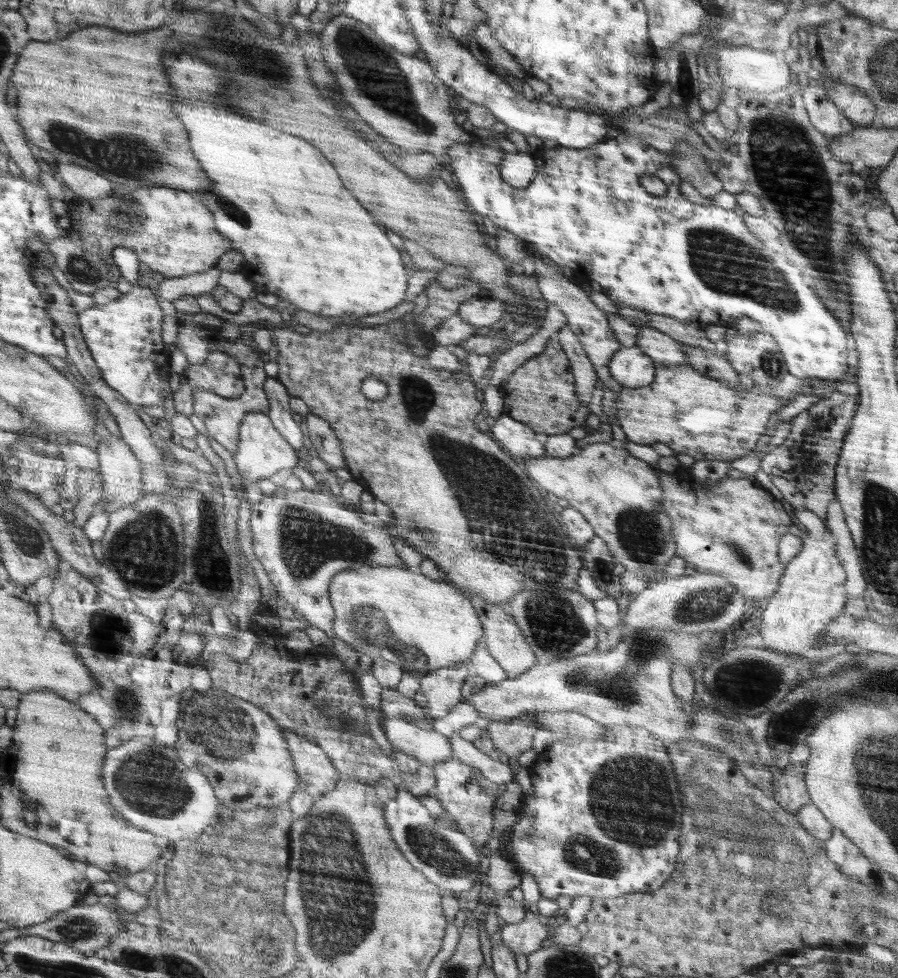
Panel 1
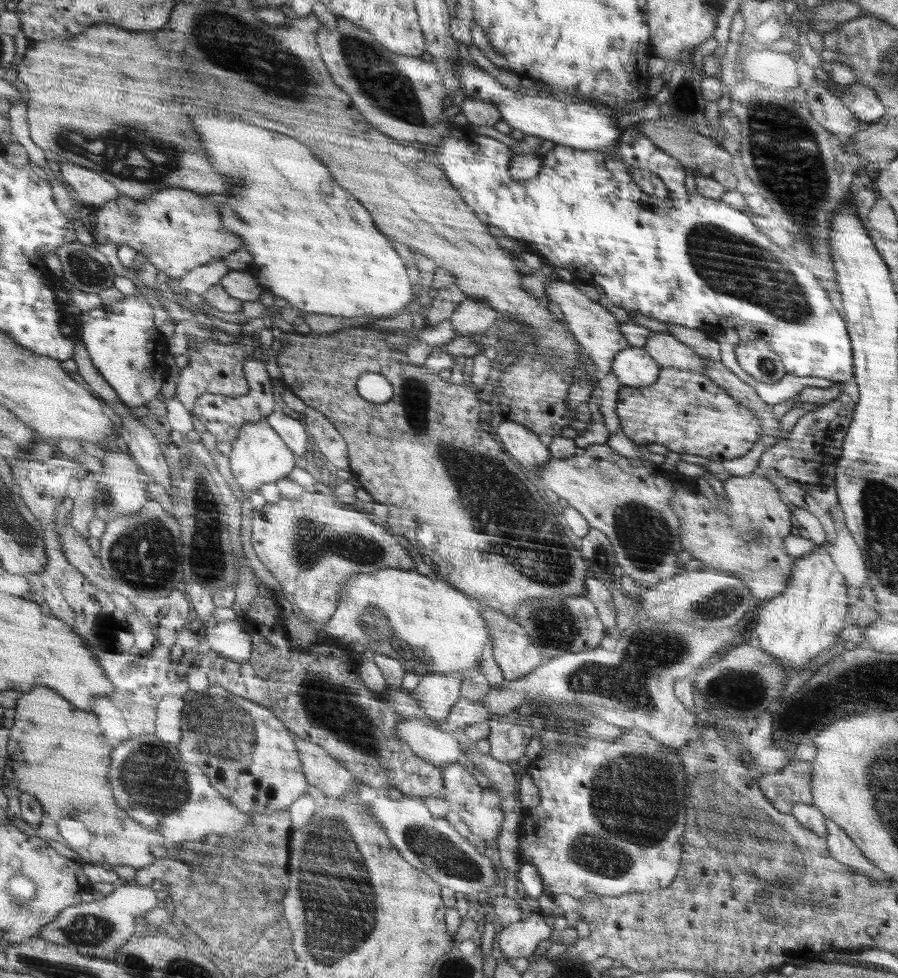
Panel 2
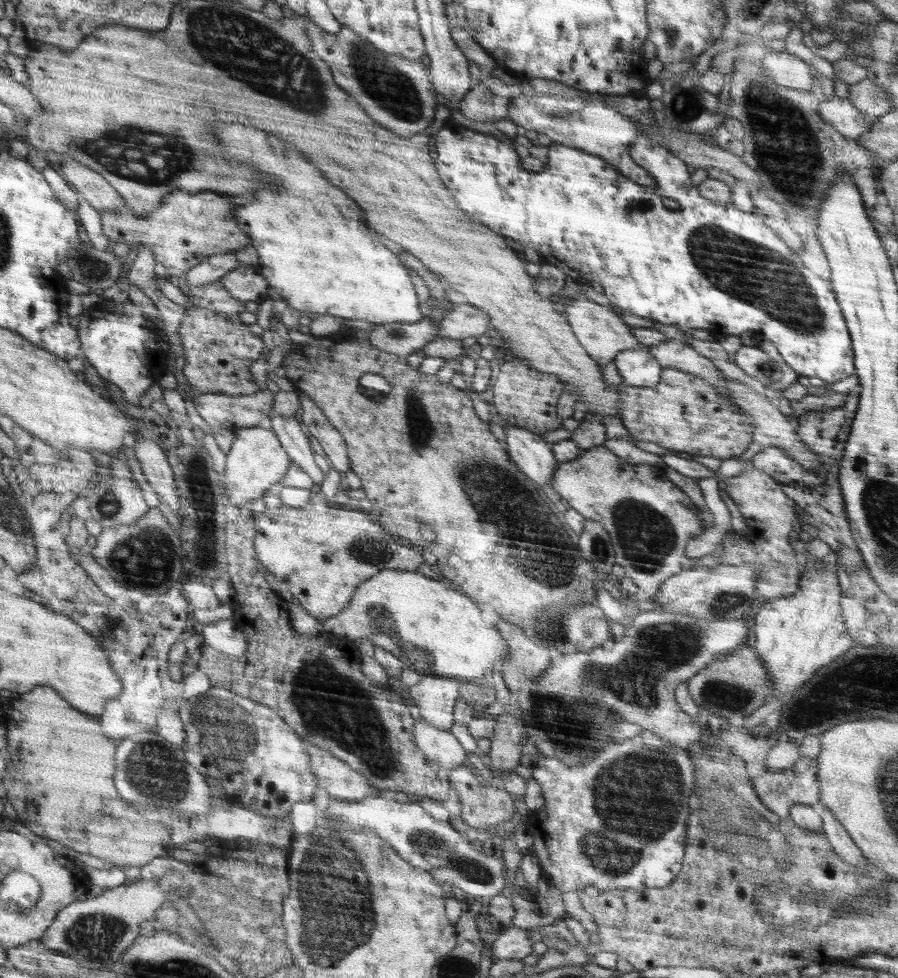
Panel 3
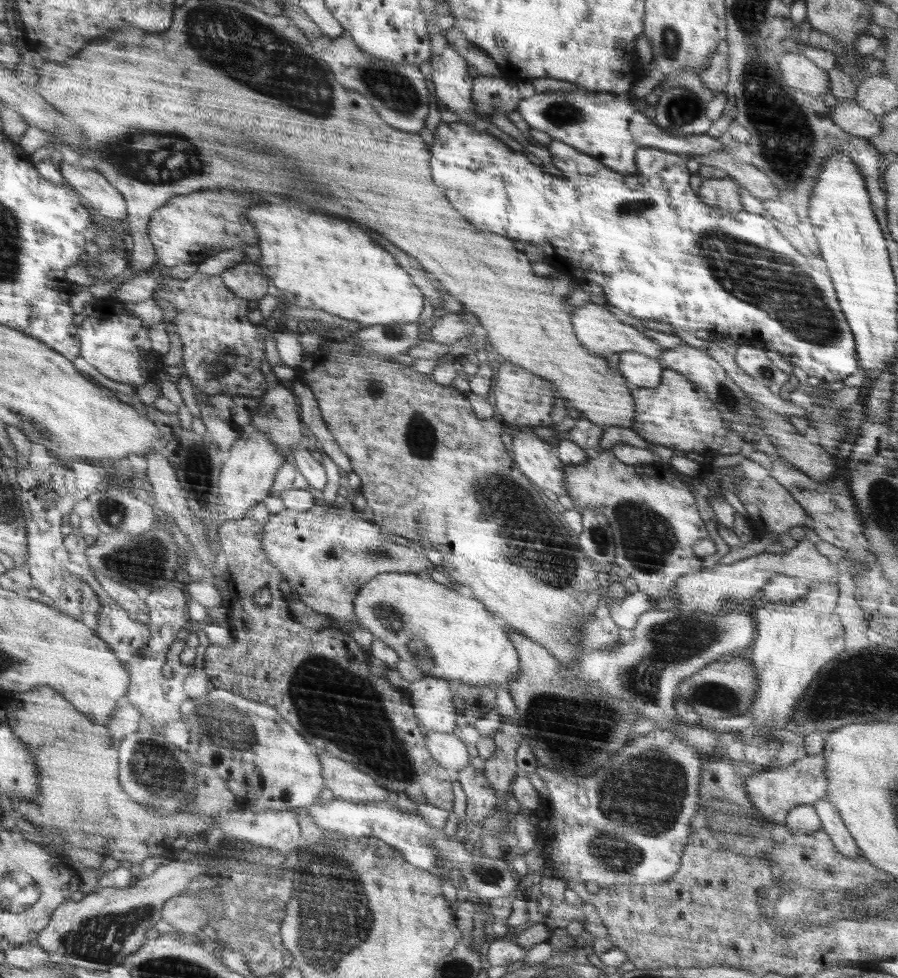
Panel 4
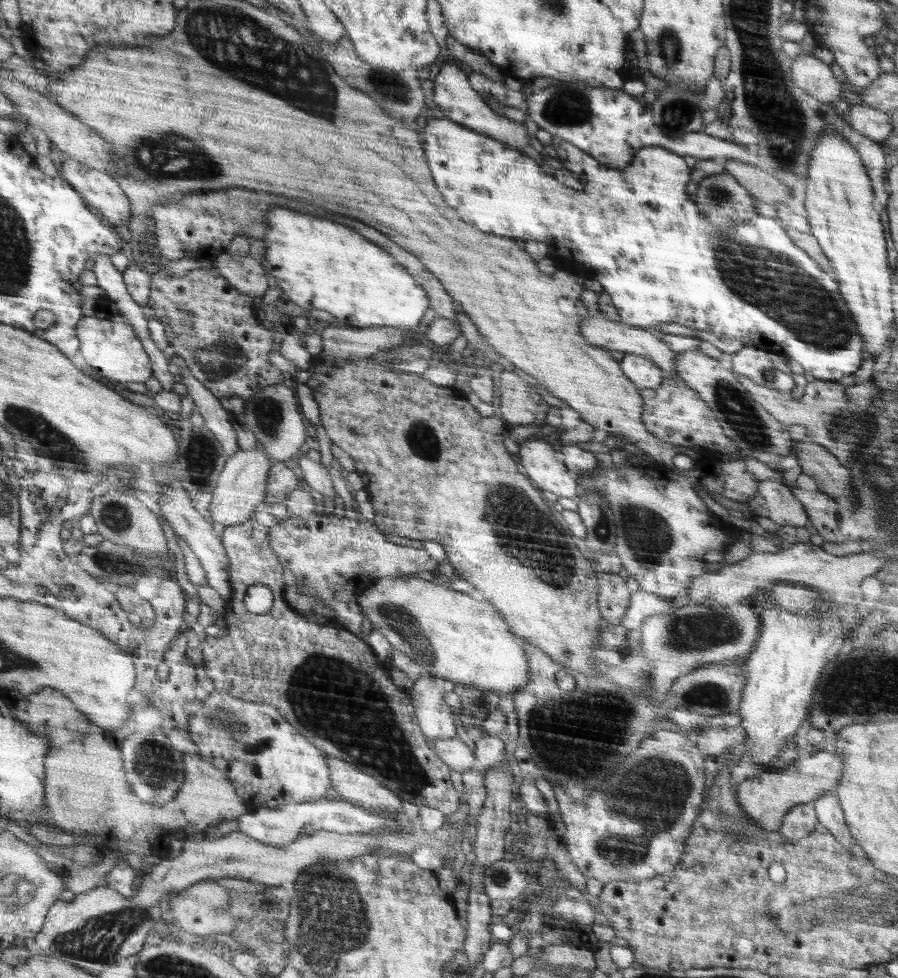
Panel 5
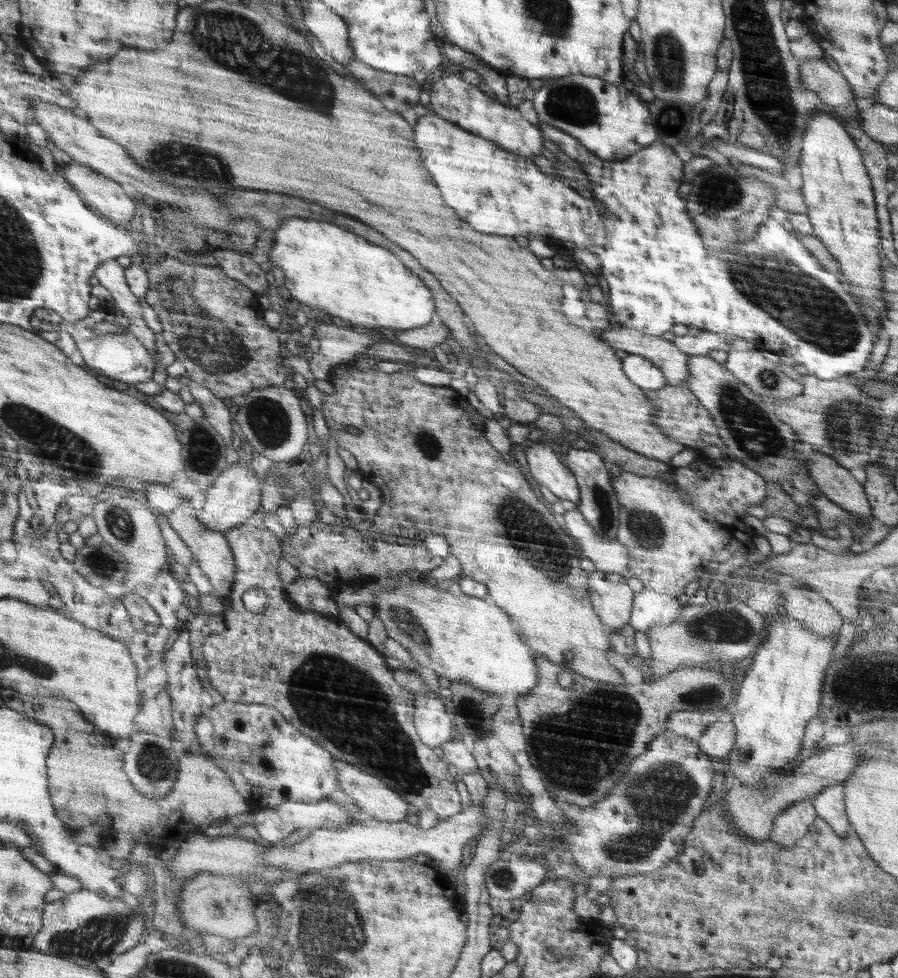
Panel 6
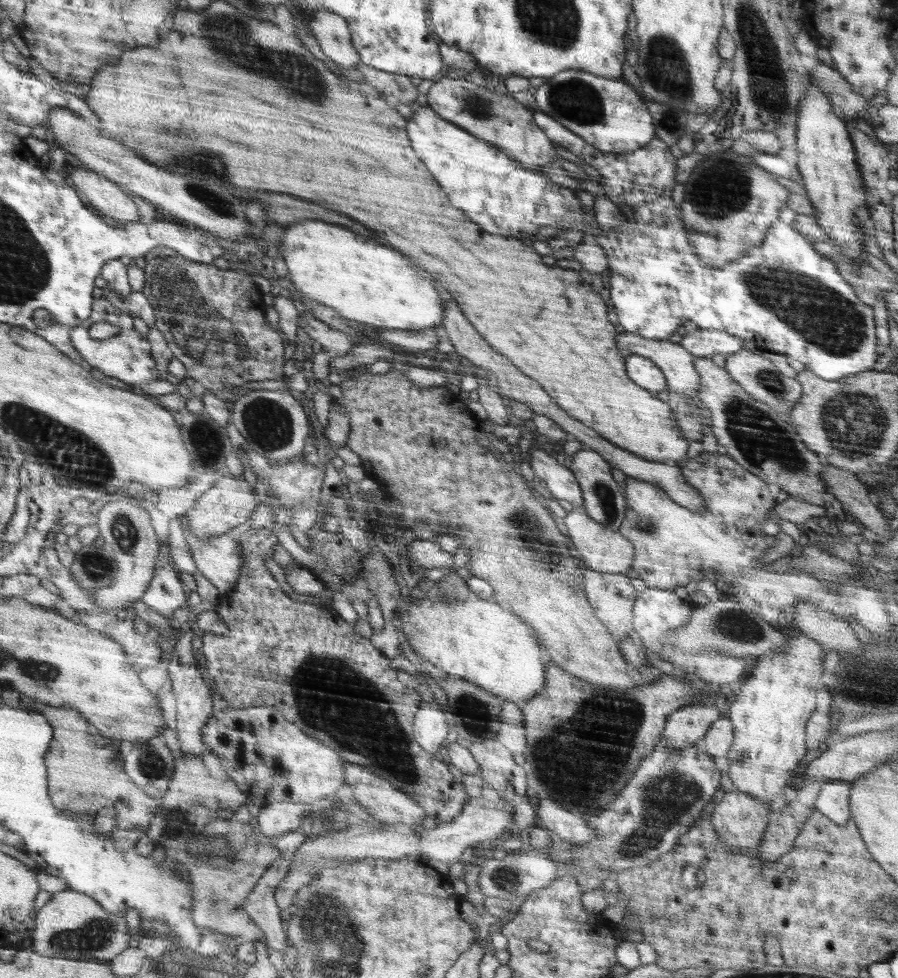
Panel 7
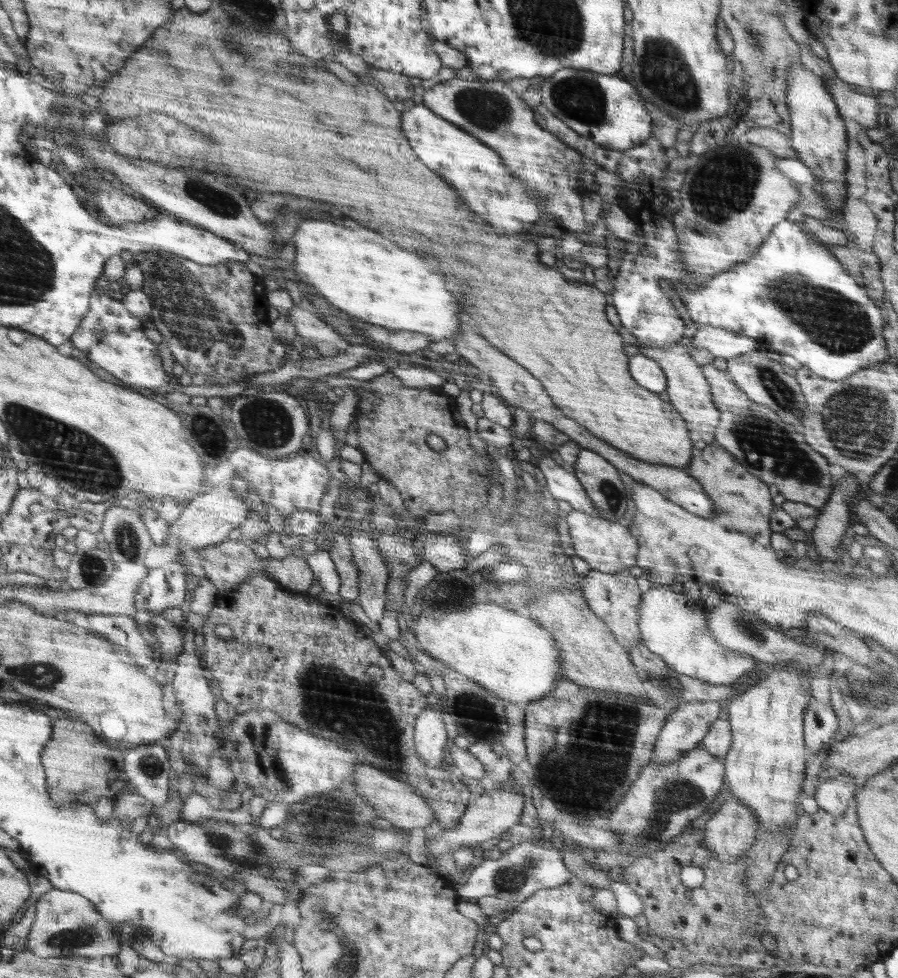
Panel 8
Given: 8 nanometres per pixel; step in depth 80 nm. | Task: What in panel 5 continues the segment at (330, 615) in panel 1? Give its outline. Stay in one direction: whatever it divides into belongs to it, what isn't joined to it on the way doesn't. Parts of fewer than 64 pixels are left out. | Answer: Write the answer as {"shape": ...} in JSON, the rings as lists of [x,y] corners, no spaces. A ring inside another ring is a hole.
{"shape":[[[314,512],[305,517],[290,514],[287,519],[276,520],[276,524],[268,529],[268,544],[283,568],[290,570],[296,577],[295,585],[298,588],[309,588],[311,590],[309,594],[331,608],[338,622],[355,635],[360,633],[363,615],[362,608],[357,605],[355,597],[364,592],[374,581],[382,577],[398,578],[424,572],[424,570],[437,570],[439,565],[439,562],[432,559],[424,548],[406,548],[406,546],[392,544],[392,541],[388,542],[376,528],[372,528],[370,520],[366,519],[362,522],[346,517],[340,519],[333,513],[324,512]]]}

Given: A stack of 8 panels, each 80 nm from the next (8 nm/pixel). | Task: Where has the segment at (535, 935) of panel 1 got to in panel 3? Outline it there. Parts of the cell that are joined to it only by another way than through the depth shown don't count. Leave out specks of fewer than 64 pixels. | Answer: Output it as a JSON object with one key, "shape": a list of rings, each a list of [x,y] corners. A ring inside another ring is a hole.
{"shape":[[[512,925],[501,930],[491,946],[494,960],[521,960],[533,953],[529,926]]]}

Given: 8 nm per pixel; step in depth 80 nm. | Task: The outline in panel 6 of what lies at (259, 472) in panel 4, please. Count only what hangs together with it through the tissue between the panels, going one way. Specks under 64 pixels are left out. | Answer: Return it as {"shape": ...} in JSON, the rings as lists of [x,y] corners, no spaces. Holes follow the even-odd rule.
{"shape":[[[238,460],[237,463],[227,465],[226,470],[216,478],[216,482],[210,486],[208,496],[206,496],[206,506],[204,512],[200,512],[198,520],[209,529],[226,530],[244,525],[255,519],[256,510],[258,512],[261,504],[260,480],[254,473],[251,463]]]}

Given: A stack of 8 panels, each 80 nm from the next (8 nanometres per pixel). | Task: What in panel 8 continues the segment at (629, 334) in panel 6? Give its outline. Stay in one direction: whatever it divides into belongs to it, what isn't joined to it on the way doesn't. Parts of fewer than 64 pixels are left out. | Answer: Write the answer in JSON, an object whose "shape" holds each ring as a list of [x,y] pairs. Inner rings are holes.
{"shape":[[[631,337],[630,346],[633,346],[636,353],[641,353],[660,364],[662,371],[668,376],[668,388],[664,392],[667,401],[677,407],[682,418],[689,422],[690,434],[693,441],[703,440],[710,447],[716,442],[717,426],[720,424],[720,414],[717,406],[714,406],[712,399],[712,387],[702,372],[701,366],[694,362],[689,350],[682,344],[676,343],[669,347],[644,345],[633,340]]]}

